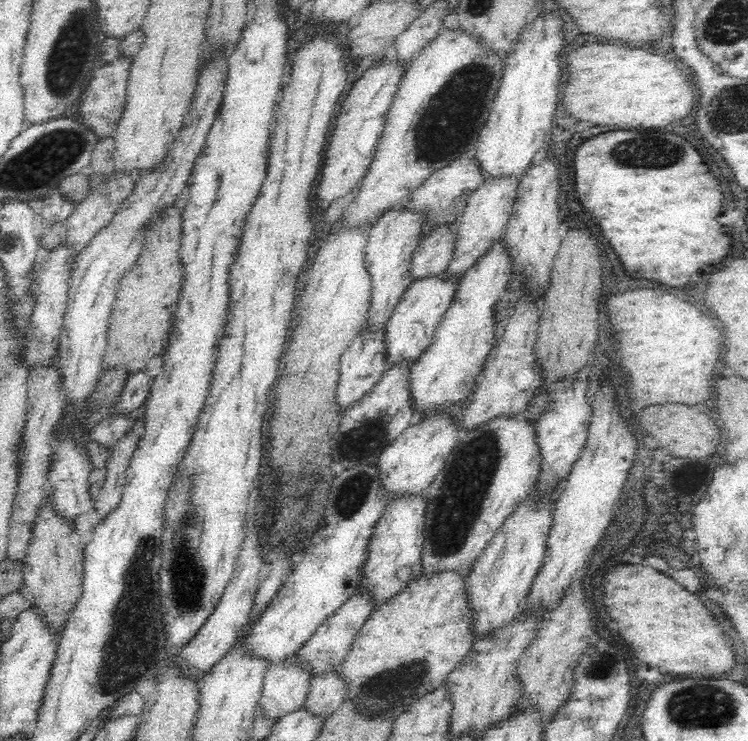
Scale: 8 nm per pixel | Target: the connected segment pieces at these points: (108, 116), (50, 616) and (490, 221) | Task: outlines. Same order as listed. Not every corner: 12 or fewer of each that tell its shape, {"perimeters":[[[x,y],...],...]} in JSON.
{"perimeters":[[[132,57],[94,71],[77,116],[100,137],[126,110]],[[50,499],[23,580],[60,637],[82,596],[85,546]],[[492,175],[469,194],[447,269],[462,278],[504,234],[520,178]]]}

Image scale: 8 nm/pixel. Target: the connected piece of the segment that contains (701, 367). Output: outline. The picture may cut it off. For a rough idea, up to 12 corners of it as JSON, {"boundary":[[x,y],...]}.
{"boundary":[[658,288],[608,314],[634,402],[712,396],[726,326]]}

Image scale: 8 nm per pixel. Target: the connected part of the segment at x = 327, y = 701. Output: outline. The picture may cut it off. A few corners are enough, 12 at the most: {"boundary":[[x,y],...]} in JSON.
{"boundary":[[337,667],[313,676],[304,705],[328,718],[346,700]]}

